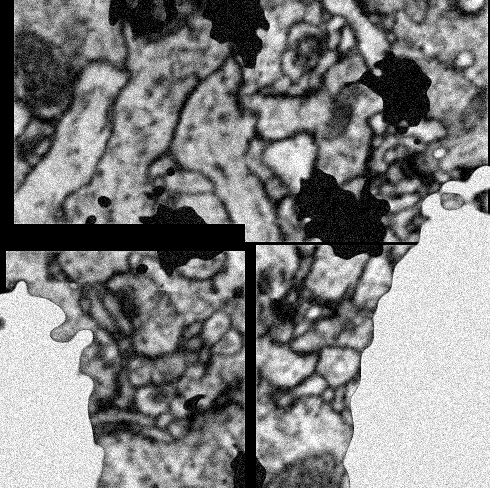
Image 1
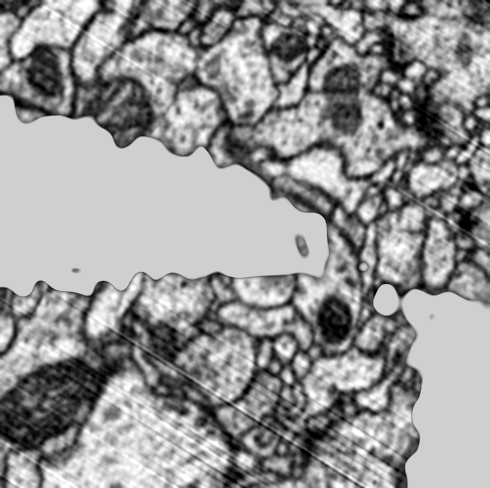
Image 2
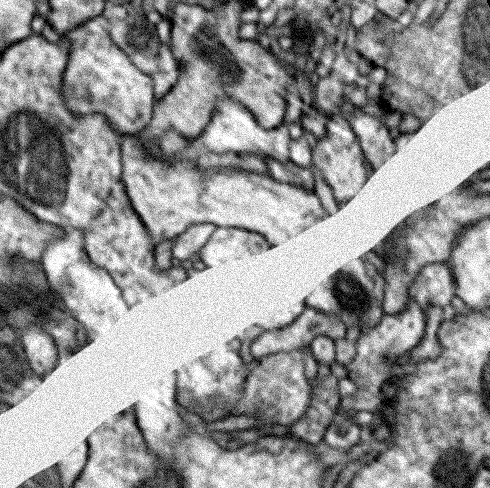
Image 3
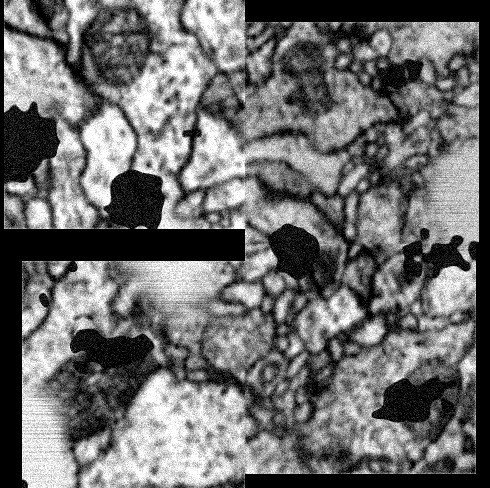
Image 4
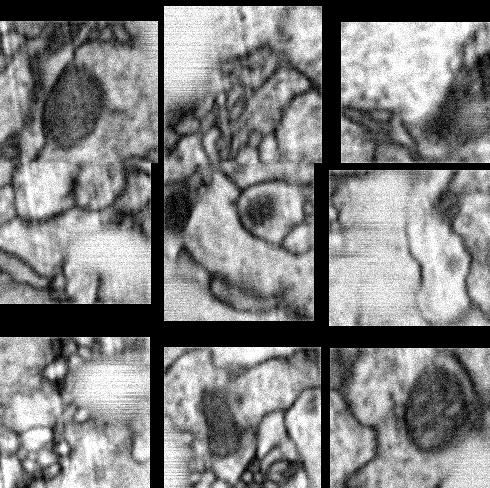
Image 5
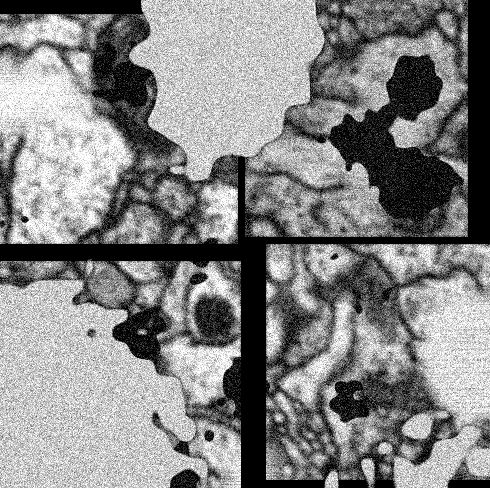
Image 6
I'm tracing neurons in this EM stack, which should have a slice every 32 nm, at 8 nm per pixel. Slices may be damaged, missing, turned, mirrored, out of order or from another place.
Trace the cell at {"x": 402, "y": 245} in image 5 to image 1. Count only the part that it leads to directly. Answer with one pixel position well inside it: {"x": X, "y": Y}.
{"x": 175, "y": 33}

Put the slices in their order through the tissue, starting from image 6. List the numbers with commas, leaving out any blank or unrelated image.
6, 4, 5, 2, 3, 1

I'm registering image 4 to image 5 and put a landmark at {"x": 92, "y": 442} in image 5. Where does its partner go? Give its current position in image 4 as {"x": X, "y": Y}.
{"x": 431, "y": 51}

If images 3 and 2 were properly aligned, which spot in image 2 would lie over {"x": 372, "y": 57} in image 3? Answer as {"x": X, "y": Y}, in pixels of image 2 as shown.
{"x": 479, "y": 180}

